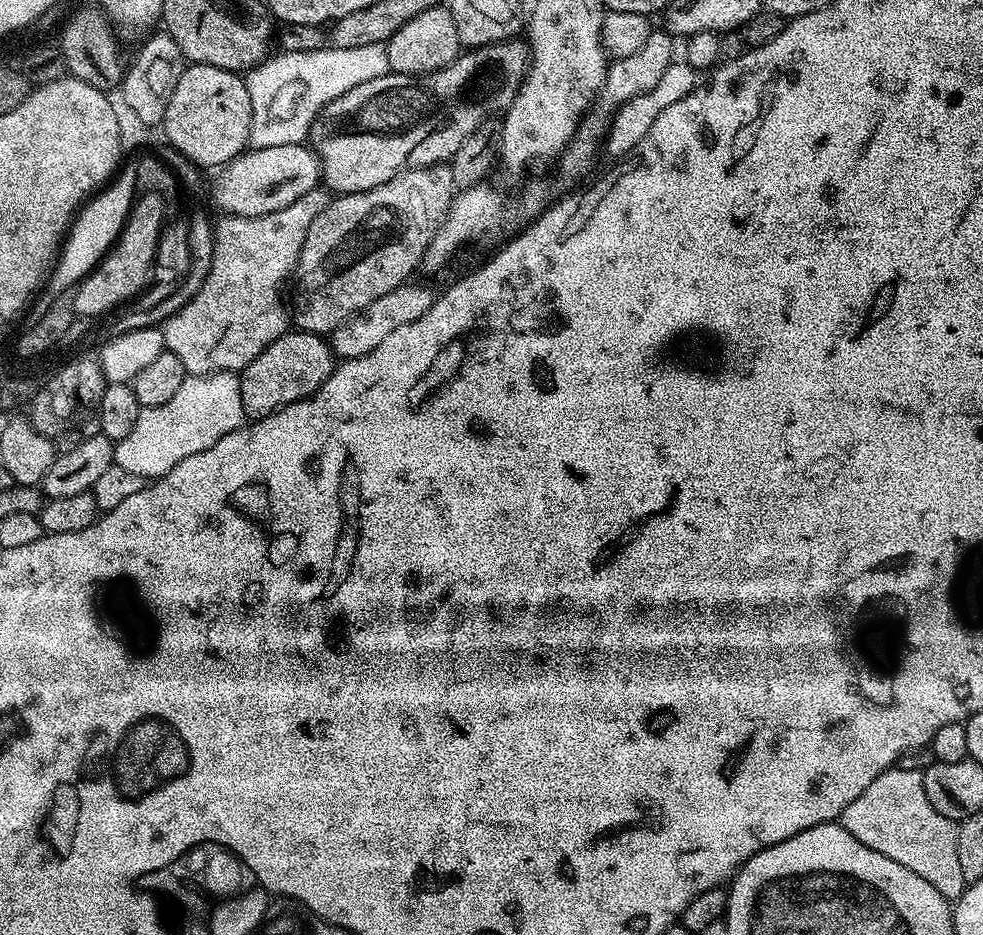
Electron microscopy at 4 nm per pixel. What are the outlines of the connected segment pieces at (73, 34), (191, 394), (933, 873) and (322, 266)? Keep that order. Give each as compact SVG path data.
M99 7L84 8L64 24L58 51L64 57L65 69L77 80L94 86L99 92L111 93L111 88L121 87L126 71L126 60L120 57L120 44L116 41L117 29L113 21Z
M210 372L206 376L185 375L181 388L166 406L141 408L134 430L115 441L114 464L145 478L164 476L182 458L198 454L218 438L230 434L245 423L240 377L235 372Z
M893 766L878 774L850 806L840 816L838 823L844 827L862 846L870 846L870 850L878 850L878 854L886 854L886 858L894 858L898 866L906 866L906 870L914 870L918 878L926 878L938 894L942 894L949 902L959 900L964 892L966 881L962 874L962 865L958 862L958 824L957 821L946 818L946 814L938 814L934 806L930 806L930 798L926 798L926 786L924 785L924 773L912 768L900 768Z
M447 163L434 164L430 168L412 168L409 172L403 172L394 178L390 178L390 182L386 182L382 186L374 186L365 192L340 194L333 198L326 206L326 210L322 210L322 214L318 214L318 218L314 218L314 222L306 234L306 242L300 251L300 257L294 269L296 285L292 288L292 304L290 300L291 323L301 332L330 334L342 322L346 322L352 316L359 314L366 306L370 306L370 302L382 298L382 294L390 294L390 290L409 283L413 279L412 271L424 264L424 256L428 253L428 247L432 239L438 234L440 227L444 225L444 219L448 217L448 211L452 209L453 199L454 178L452 177L451 167Z

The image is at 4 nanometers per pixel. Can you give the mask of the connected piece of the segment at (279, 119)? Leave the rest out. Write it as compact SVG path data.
M383 44L357 46L355 50L338 50L329 46L309 52L280 52L269 55L246 76L252 111L251 147L269 148L270 146L304 144L307 141L308 132L310 136L310 129L317 123L320 113L331 100L337 100L339 96L346 94L346 90L354 90L354 86L362 86L362 82L370 82L370 78L386 76L389 72L388 49Z

